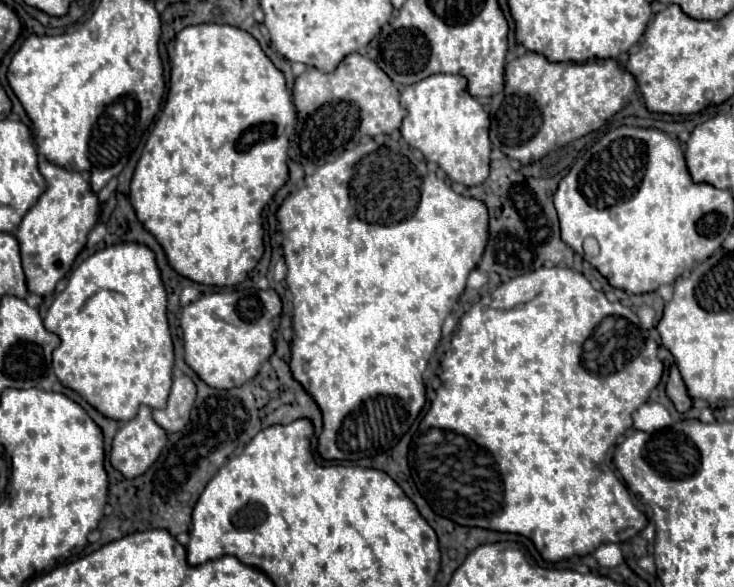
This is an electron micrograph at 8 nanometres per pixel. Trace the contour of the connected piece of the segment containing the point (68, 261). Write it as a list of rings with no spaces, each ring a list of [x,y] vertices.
[[[47,160],[39,162],[39,172],[47,182],[47,190],[39,196],[37,204],[21,220],[15,238],[21,248],[21,262],[25,284],[31,294],[53,294],[55,284],[71,270],[75,256],[85,246],[89,230],[99,216],[97,196],[89,190],[89,174],[69,172]]]

